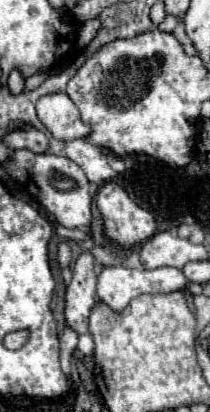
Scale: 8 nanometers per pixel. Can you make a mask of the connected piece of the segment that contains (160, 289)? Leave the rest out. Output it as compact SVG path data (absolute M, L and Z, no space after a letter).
M104 266L98 274L96 296L120 312L140 294L168 294L184 286L186 278L178 268L134 270L126 266Z

